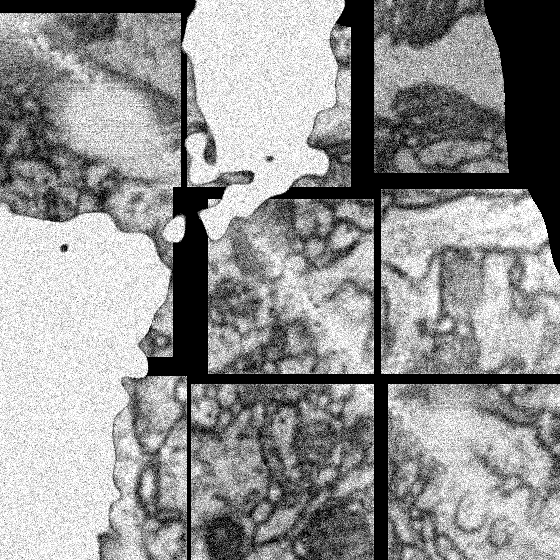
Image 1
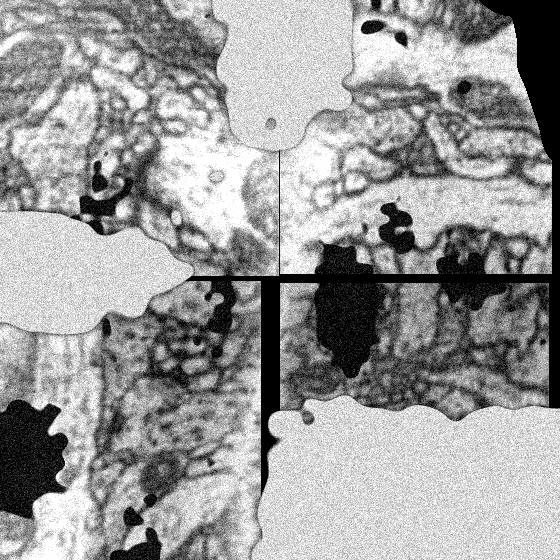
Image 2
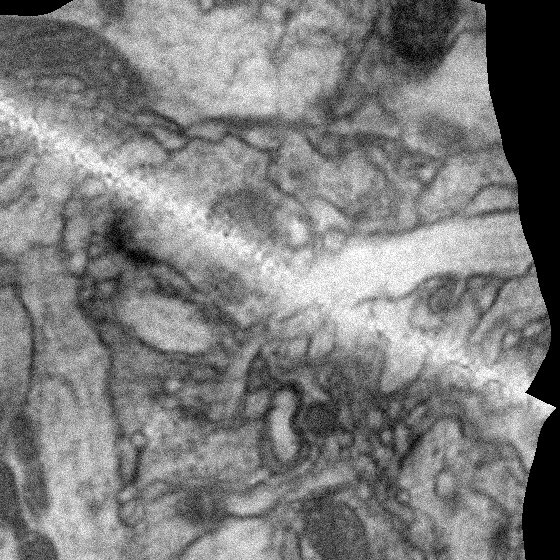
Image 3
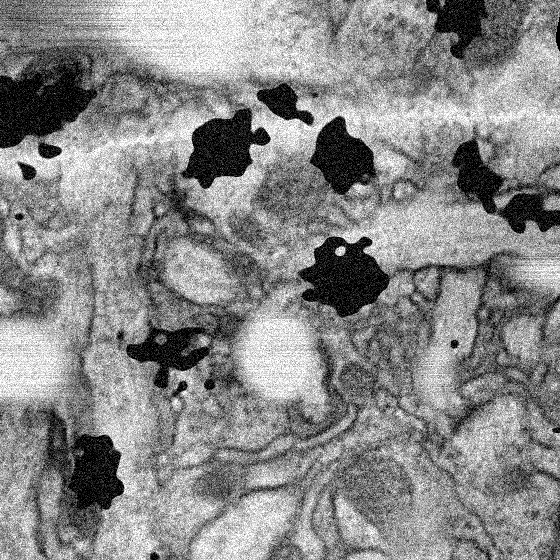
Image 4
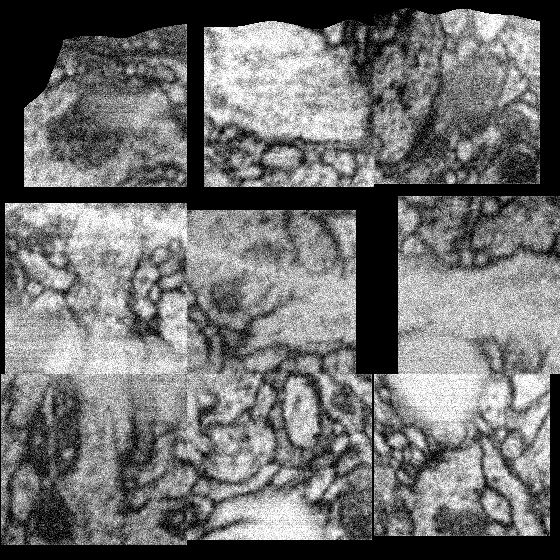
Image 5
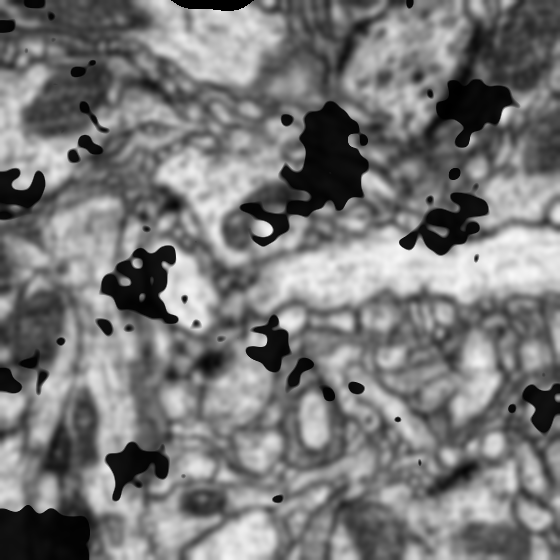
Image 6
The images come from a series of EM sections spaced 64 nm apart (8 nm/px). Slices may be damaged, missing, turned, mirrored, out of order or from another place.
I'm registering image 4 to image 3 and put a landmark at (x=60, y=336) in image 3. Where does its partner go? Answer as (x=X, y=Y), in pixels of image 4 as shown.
(x=120, y=299)

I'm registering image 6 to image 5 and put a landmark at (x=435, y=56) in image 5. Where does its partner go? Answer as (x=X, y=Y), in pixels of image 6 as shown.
(x=461, y=10)

